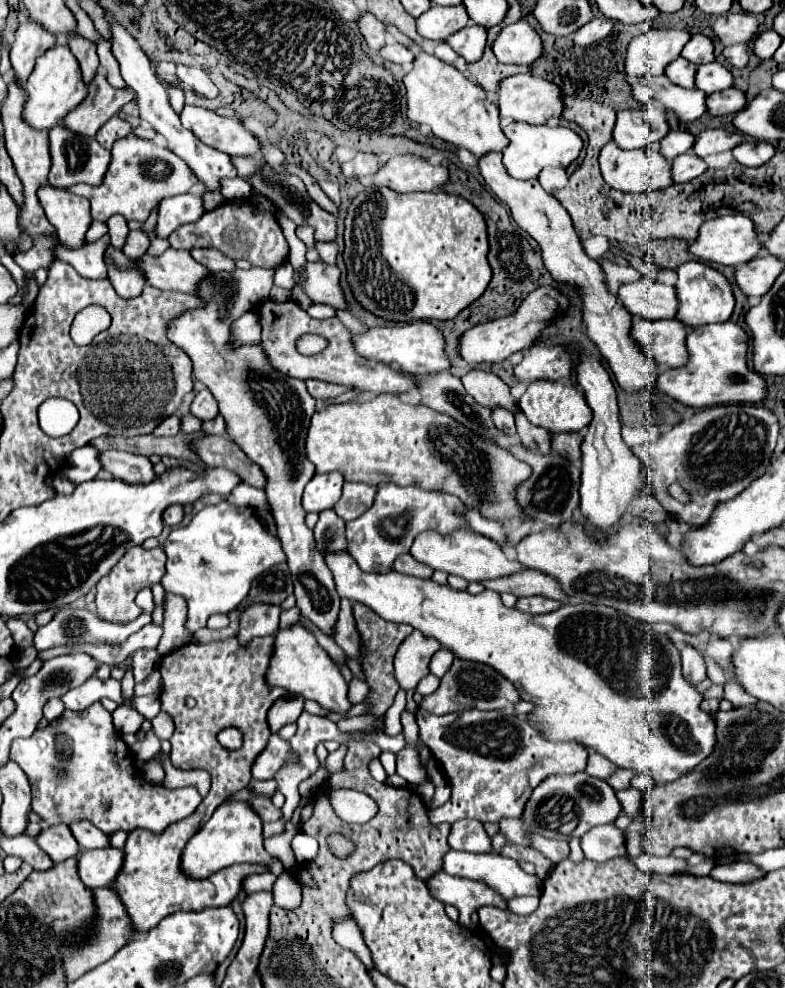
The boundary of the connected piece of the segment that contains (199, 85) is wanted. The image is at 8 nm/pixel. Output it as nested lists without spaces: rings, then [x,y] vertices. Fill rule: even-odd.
[[[179,65],[177,67],[177,77],[183,81],[183,85],[203,93],[205,97],[213,99],[219,95],[219,89],[215,87],[215,83],[209,79],[209,75],[199,69],[199,67],[185,67],[185,65]]]

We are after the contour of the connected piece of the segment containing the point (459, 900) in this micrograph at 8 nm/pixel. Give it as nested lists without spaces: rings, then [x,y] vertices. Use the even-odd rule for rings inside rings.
[[[439,871],[439,875],[431,877],[427,881],[431,887],[431,893],[441,899],[445,905],[455,905],[459,909],[459,924],[470,930],[474,927],[471,914],[477,907],[483,907],[491,903],[493,907],[507,909],[507,903],[499,899],[499,894],[483,883],[469,883],[469,879],[463,877],[451,877],[445,871]]]

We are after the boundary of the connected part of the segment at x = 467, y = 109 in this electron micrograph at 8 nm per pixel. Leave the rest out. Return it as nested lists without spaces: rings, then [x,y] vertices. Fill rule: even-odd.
[[[419,53],[413,65],[413,71],[403,77],[407,89],[407,117],[411,121],[429,125],[435,137],[469,149],[477,159],[493,151],[501,153],[503,147],[507,147],[509,141],[499,125],[499,111],[487,101],[479,85],[467,81],[461,71],[441,63],[429,53]]]

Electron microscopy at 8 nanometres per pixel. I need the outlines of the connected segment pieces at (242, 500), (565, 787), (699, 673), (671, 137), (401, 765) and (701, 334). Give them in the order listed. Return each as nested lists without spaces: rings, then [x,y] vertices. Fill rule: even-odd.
[[[240,482],[227,499],[231,505],[237,505],[237,507],[247,507],[247,505],[249,505],[249,507],[257,507],[255,511],[257,511],[257,515],[261,517],[261,521],[267,523],[265,527],[267,527],[273,535],[277,535],[273,517],[267,515],[267,511],[263,511],[263,509],[267,509],[267,507],[263,507],[263,503],[267,501],[267,499],[265,499],[265,491],[251,487],[244,482]]]
[[[585,771],[573,773],[573,775],[549,775],[545,781],[541,781],[529,801],[523,809],[523,825],[539,835],[545,835],[547,839],[571,839],[585,835],[591,827],[613,823],[615,817],[621,813],[621,803],[615,797],[615,791],[611,785],[603,779],[591,777]]]
[[[685,645],[681,649],[681,659],[683,659],[683,675],[691,683],[705,679],[705,661],[703,661],[703,655],[695,647]]]
[[[669,131],[661,141],[661,153],[673,161],[677,155],[687,153],[695,143],[695,137],[689,131]]]
[[[405,747],[397,753],[397,775],[401,775],[411,785],[419,785],[421,781],[425,781],[425,767],[419,763],[415,747]]]
[[[733,321],[695,327],[687,335],[689,363],[681,369],[661,373],[657,379],[657,389],[689,407],[711,407],[725,403],[757,405],[767,397],[767,383],[757,371],[749,369],[747,347],[747,333]]]

